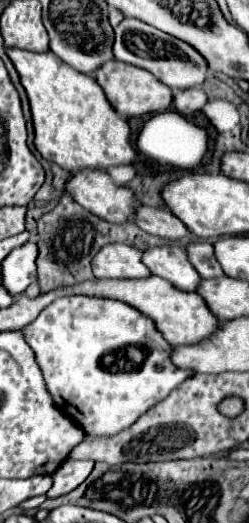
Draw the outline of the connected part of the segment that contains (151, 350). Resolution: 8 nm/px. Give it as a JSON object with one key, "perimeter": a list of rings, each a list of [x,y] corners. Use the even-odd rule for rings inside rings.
{"perimeter":[[[87,294],[61,296],[49,306],[45,306],[43,312],[23,328],[23,334],[37,356],[55,406],[65,416],[75,420],[87,434],[95,436],[109,436],[125,430],[151,406],[165,400],[165,396],[169,396],[183,380],[193,376],[191,370],[181,370],[171,362],[173,346],[163,338],[151,318],[143,316],[133,306],[113,298],[99,298]],[[129,346],[145,348],[147,358],[141,364],[127,362],[125,350]]]}

